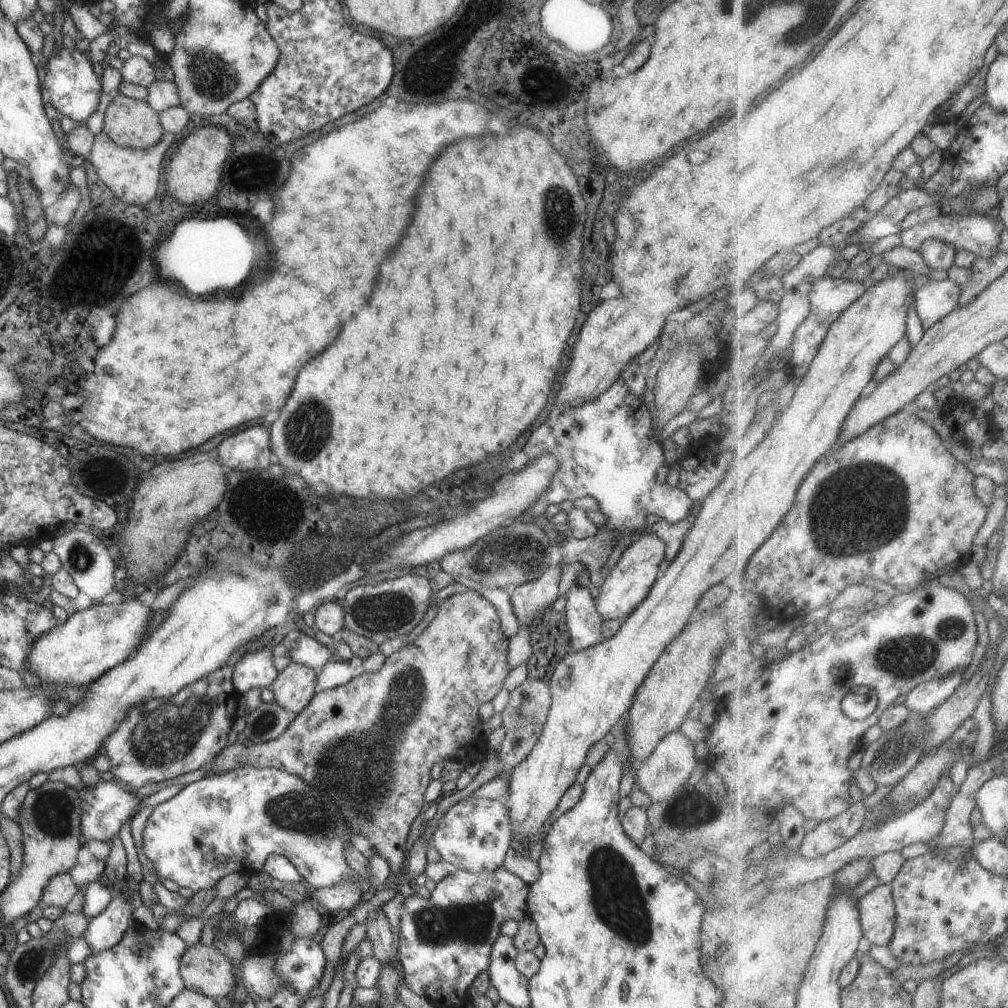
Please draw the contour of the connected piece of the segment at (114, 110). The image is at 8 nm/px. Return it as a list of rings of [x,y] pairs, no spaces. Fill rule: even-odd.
[[[116,95],[104,112],[103,131],[122,148],[154,146],[165,133],[159,114],[146,100]]]

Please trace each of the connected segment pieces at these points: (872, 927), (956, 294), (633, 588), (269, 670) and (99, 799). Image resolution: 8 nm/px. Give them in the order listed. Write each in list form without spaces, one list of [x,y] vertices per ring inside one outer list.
[[[884,882],[861,900],[868,944],[890,945],[898,930],[897,899],[893,885]]]
[[[956,280],[933,281],[917,292],[916,310],[927,332],[960,307],[963,286]]]
[[[642,532],[634,542],[631,542],[618,559],[618,563],[611,572],[605,572],[598,600],[595,601],[596,610],[602,618],[620,620],[625,619],[641,603],[651,586],[655,583],[656,574],[660,572],[660,562],[664,560],[665,542],[654,533]]]
[[[269,646],[248,652],[233,666],[232,684],[243,695],[251,688],[268,688],[278,676]]]
[[[102,781],[92,788],[86,787],[78,791],[81,798],[81,842],[86,846],[90,839],[100,840],[100,842],[110,842],[114,836],[118,835],[120,828],[132,820],[139,812],[141,799],[130,792],[123,790],[119,783],[107,783]]]

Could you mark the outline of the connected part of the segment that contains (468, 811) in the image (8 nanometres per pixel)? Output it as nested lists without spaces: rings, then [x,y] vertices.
[[[466,797],[454,804],[439,820],[431,834],[429,846],[450,864],[452,869],[471,873],[494,872],[502,867],[506,854],[511,852],[511,818],[506,803],[484,797]]]

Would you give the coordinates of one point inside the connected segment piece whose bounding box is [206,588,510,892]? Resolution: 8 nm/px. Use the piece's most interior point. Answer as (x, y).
(369, 745)

